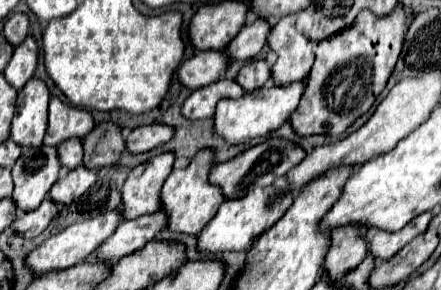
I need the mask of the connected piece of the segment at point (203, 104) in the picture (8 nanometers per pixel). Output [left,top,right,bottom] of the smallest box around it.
[182,80,244,120]

